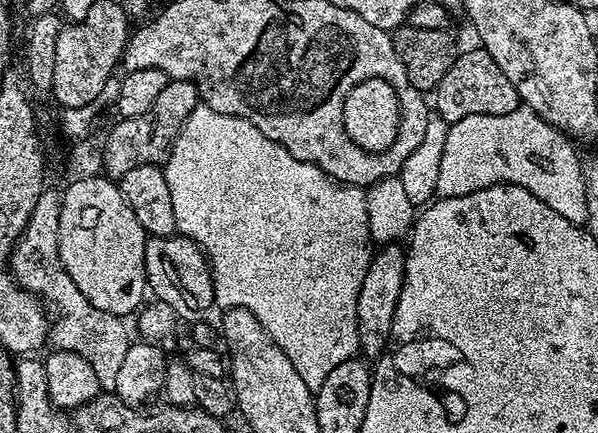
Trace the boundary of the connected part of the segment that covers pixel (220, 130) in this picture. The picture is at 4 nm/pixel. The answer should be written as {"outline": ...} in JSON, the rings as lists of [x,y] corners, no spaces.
{"outline":[[[205,106],[197,107],[193,110],[193,114],[189,114],[189,118],[185,122],[185,126],[181,130],[181,134],[177,138],[177,142],[171,151],[171,157],[167,159],[165,165],[167,181],[169,182],[169,194],[173,194],[173,214],[175,215],[175,227],[178,235],[187,236],[196,244],[203,253],[207,255],[207,260],[211,264],[211,277],[213,278],[213,286],[215,287],[215,304],[220,309],[244,308],[249,310],[257,318],[257,322],[261,322],[263,329],[269,334],[271,341],[289,358],[289,362],[293,362],[293,366],[297,368],[297,374],[301,374],[301,378],[305,378],[305,386],[309,386],[312,390],[318,390],[321,382],[325,382],[325,378],[329,378],[329,373],[336,367],[341,366],[341,362],[352,359],[359,352],[359,339],[357,338],[357,294],[361,294],[361,282],[365,282],[365,270],[369,270],[369,262],[371,260],[331,260],[331,236],[327,236],[327,182],[331,177],[326,176],[316,164],[309,162],[301,162],[297,158],[293,158],[293,154],[289,154],[289,150],[285,150],[277,142],[273,142],[269,138],[265,138],[265,134],[261,134],[261,130],[257,130],[257,126],[253,126],[248,120],[242,120],[236,116],[229,114],[217,114],[217,110],[209,110]]]}

